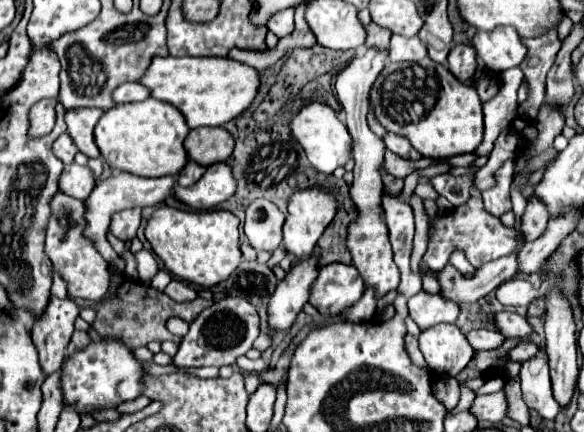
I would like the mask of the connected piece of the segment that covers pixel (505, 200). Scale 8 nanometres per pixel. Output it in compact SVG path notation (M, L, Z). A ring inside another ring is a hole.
M508 160L508 164L504 164L504 168L500 168L500 172L496 172L496 188L482 192L484 208L496 218L500 218L504 212L512 210L512 202L510 202L510 186L514 180L512 164L514 162Z

